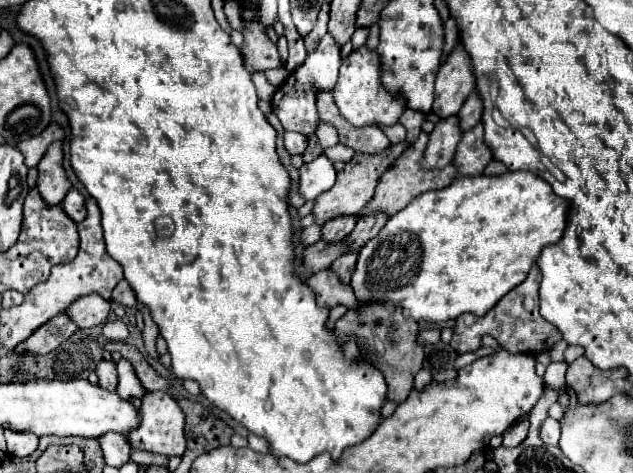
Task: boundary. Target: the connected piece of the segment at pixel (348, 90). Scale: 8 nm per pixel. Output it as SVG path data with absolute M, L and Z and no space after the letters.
M360 47L352 51L340 67L338 83L334 87L334 103L340 111L340 115L352 125L352 127L384 127L398 123L400 115L404 113L402 99L394 99L394 95L386 93L386 89L378 81L378 55L374 51L368 51L366 47Z

